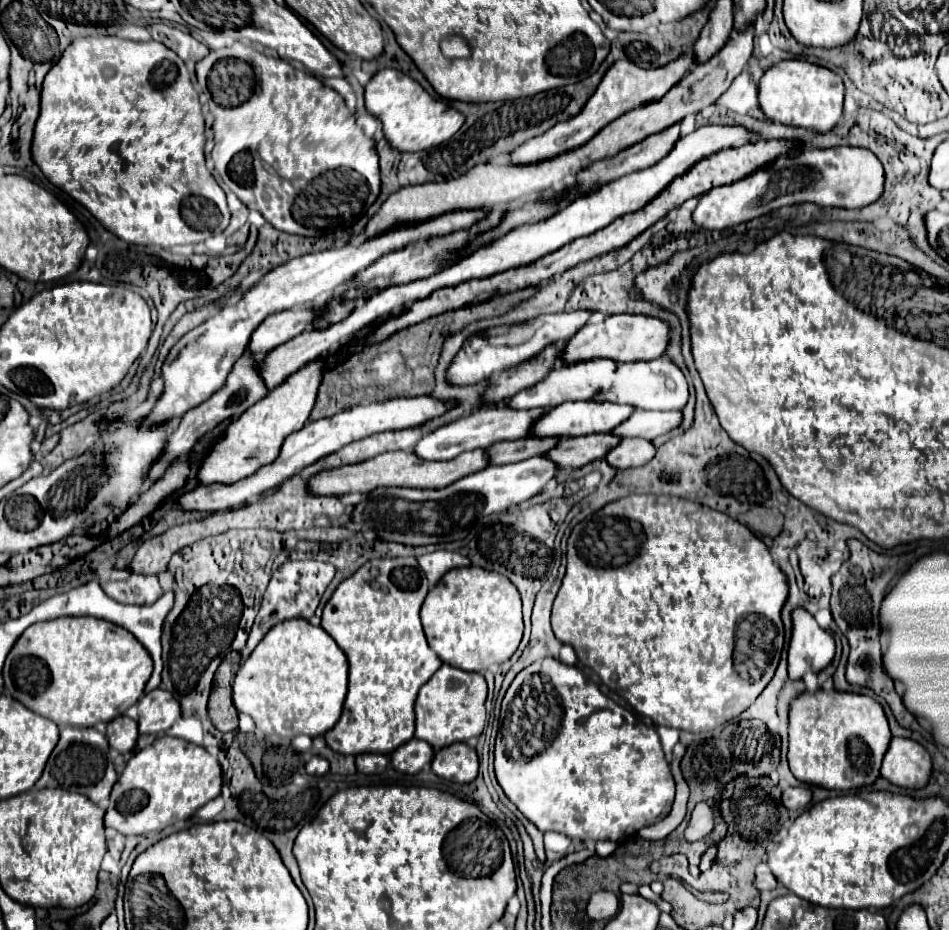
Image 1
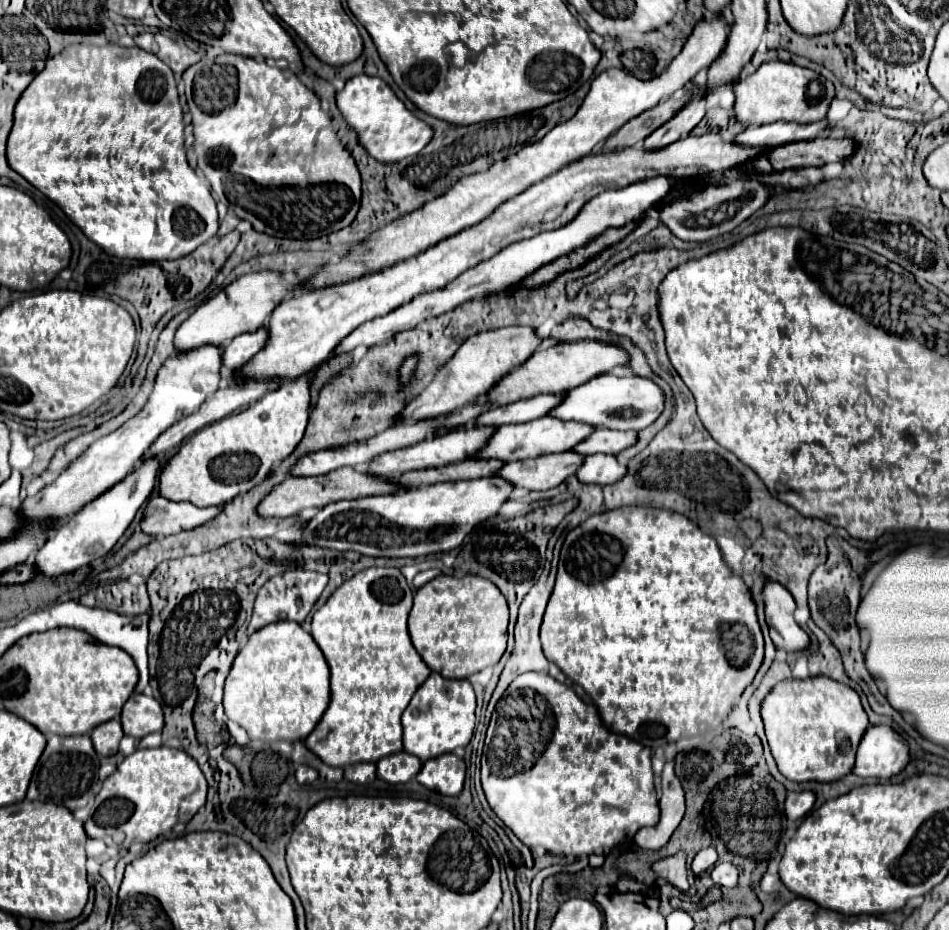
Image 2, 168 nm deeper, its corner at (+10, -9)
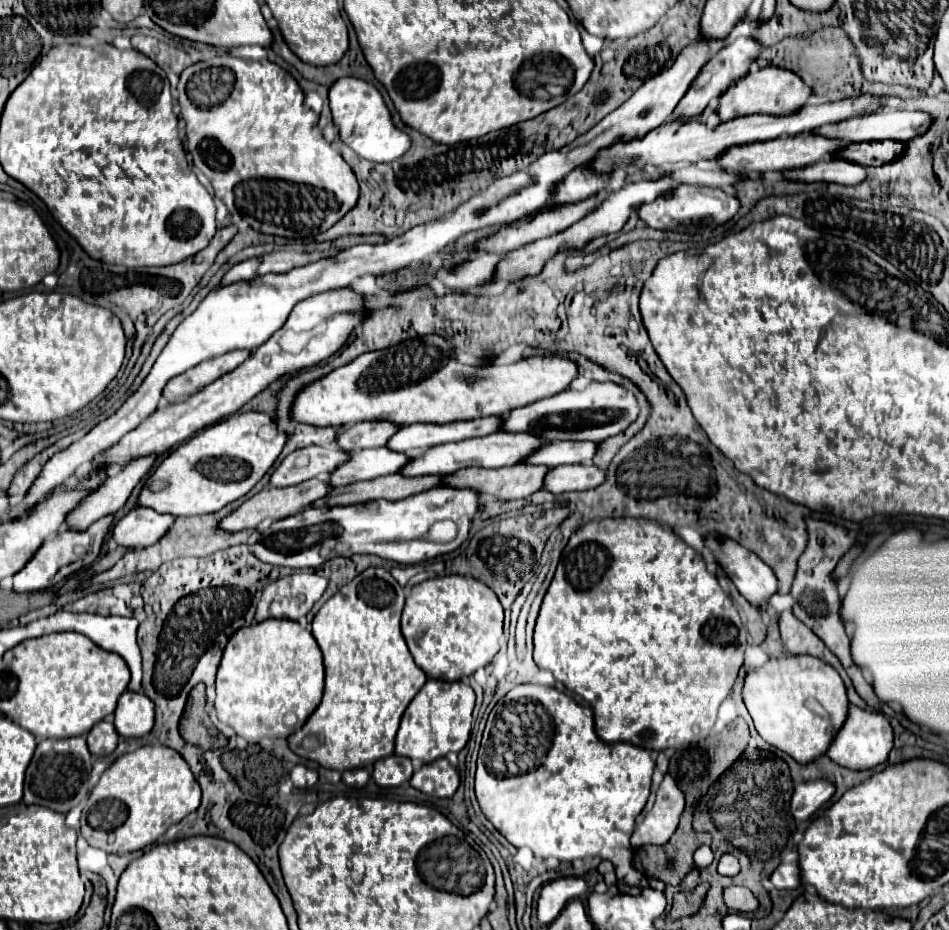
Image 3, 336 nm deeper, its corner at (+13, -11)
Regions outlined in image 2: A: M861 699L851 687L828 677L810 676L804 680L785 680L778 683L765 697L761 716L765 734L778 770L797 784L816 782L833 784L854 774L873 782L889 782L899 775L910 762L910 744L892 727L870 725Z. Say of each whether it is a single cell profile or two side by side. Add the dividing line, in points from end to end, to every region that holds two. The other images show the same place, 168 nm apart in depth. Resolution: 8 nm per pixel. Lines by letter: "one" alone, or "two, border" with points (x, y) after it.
A: two, border (870, 725), (865, 730), (858, 744), (852, 773)

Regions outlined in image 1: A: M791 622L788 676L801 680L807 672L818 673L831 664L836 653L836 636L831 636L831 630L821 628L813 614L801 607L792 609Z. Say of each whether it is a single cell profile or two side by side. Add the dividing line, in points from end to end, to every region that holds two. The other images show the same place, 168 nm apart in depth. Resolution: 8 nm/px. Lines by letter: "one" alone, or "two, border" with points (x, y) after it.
A: one

